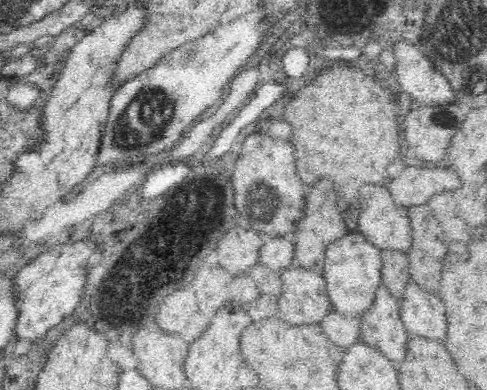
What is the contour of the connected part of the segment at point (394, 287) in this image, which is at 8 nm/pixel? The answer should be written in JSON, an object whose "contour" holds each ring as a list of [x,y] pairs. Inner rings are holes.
{"contour":[[[375,247],[379,251],[380,283],[379,286],[386,286],[388,292],[399,300],[404,294],[408,285],[410,275],[408,273],[408,261],[404,253]]]}

